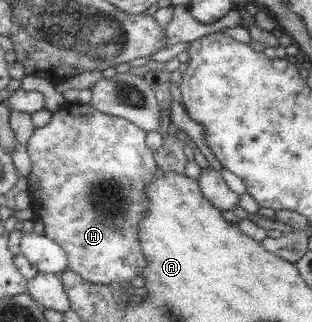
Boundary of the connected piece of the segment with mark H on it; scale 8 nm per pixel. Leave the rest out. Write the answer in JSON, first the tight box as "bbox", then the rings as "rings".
{"bbox":[26,103,159,282],"rings":[[[88,103],[53,113],[50,122],[35,129],[27,142],[32,168],[26,178],[35,198],[32,213],[43,222],[44,235],[67,250],[69,268],[90,282],[132,282],[132,278],[143,276],[148,266],[139,240],[140,224],[151,213],[147,184],[159,172],[156,151],[147,145],[148,135],[136,123],[106,114]]]}

